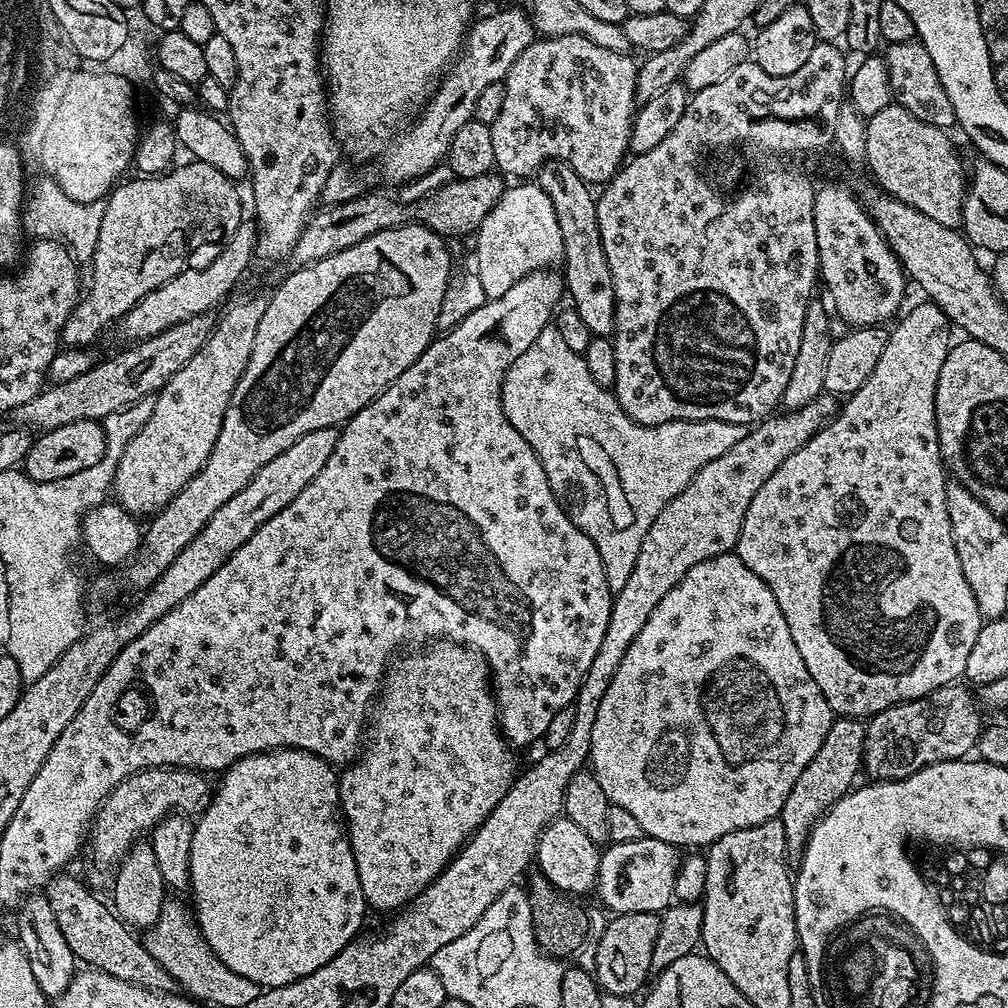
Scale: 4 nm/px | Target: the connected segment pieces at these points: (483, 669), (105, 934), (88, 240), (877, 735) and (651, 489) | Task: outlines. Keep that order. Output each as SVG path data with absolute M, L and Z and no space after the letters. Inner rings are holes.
M447 638L437 639L419 650L412 650L404 655L401 655L385 671L378 699L374 704L376 725L373 728L371 725L370 735L366 740L366 747L351 764L347 765L339 773L340 807L344 813L348 840L352 843L352 849L354 850L354 862L358 866L358 882L362 882L362 894L364 895L365 905L369 909L377 908L380 912L389 911L388 913L391 913L393 910L403 909L425 886L436 879L436 875L463 848L464 841L477 828L482 826L482 822L488 817L490 810L494 810L494 806L498 806L498 802L502 802L506 790L510 790L512 781L518 775L516 760L512 757L514 755L513 749L508 741L504 739L504 733L500 730L496 714L496 698L490 683L488 663L484 661L483 656L475 652L474 649L465 648L462 644L455 644L453 640Z
M57 874L46 885L46 895L50 902L50 910L54 910L54 918L58 922L58 930L62 930L62 938L66 938L70 950L77 961L89 969L96 969L133 983L134 986L146 987L147 990L175 992L178 985L154 958L144 949L137 933L130 930L115 911L107 903L104 904L83 884L68 874Z
M38 176L37 180L29 179L24 189L20 210L21 229L27 235L29 232L36 240L56 240L59 244L64 244L76 259L77 265L87 265L98 246L98 230L102 230L104 204L78 202L70 198L70 194L66 194L52 176Z
M960 682L947 684L922 698L907 700L876 713L864 729L863 771L877 781L905 780L926 766L965 759L975 749L982 727L977 701L974 696L972 701L967 690Z
M523 352L513 362L514 370L509 370L510 378L504 378L500 391L502 406L506 418L530 442L534 454L538 454L538 462L542 462L542 470L546 470L546 478L550 486L558 494L572 492L576 480L572 480L572 470L576 464L576 446L586 444L582 440L598 438L598 442L606 448L606 468L618 466L624 476L624 488L630 502L636 500L642 512L652 514L660 512L658 506L666 506L682 490L686 490L686 478L694 478L692 468L702 462L714 462L721 454L726 454L734 442L742 442L746 428L743 424L722 422L721 420L696 420L696 426L684 426L688 434L692 434L692 456L690 464L682 464L684 468L652 468L652 446L656 428L646 430L646 424L639 424L630 419L617 402L615 395L607 387L594 382L590 378L590 370L586 370L583 355L566 364L548 364L542 370L540 380L522 380L518 376L528 376L528 358Z

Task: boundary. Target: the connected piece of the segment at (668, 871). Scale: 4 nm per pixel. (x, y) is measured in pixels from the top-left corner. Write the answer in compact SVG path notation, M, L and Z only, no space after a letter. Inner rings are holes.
M646 835L641 840L634 842L609 843L600 853L598 878L594 889L595 895L600 895L601 902L609 908L609 913L612 914L621 912L655 912L659 914L663 912L674 900L672 894L674 878L678 874L682 859L681 853L676 852L679 852L677 845L667 844Z

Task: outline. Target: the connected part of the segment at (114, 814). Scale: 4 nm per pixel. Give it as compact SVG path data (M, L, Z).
M143 768L132 776L127 776L123 782L111 792L104 803L96 809L95 817L90 825L90 840L92 836L92 868L98 875L104 876L119 868L120 861L129 852L132 845L145 834L151 833L156 824L165 816L179 810L184 814L199 814L208 806L214 791L213 785L208 785L209 777L199 770L190 768Z

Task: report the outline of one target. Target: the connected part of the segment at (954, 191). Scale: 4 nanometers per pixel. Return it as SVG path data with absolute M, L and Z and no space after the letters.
M893 102L886 106L886 110L878 110L878 114L867 117L866 130L866 168L872 171L879 187L896 200L914 206L926 218L934 218L934 222L942 222L942 226L959 229L964 223L962 210L964 209L964 194L966 191L966 164L960 161L956 148L945 129L930 126L914 114L910 114L901 106Z

